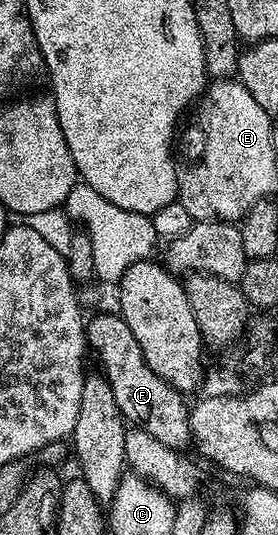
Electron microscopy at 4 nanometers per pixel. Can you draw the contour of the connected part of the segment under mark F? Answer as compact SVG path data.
M116 313L96 315L93 319L91 316L86 323L86 343L91 350L92 347L96 350L96 355L100 358L99 370L110 381L114 401L118 401L118 409L125 420L132 425L142 425L144 431L150 433L150 437L162 441L162 445L174 451L183 452L184 446L192 443L189 404L187 402L184 404L185 396L181 392L175 391L170 384L162 381L162 377L158 377L158 373L154 373L154 369L146 365L146 357L142 357L142 345L138 345L134 333L130 333L130 325L126 325L126 321Z

